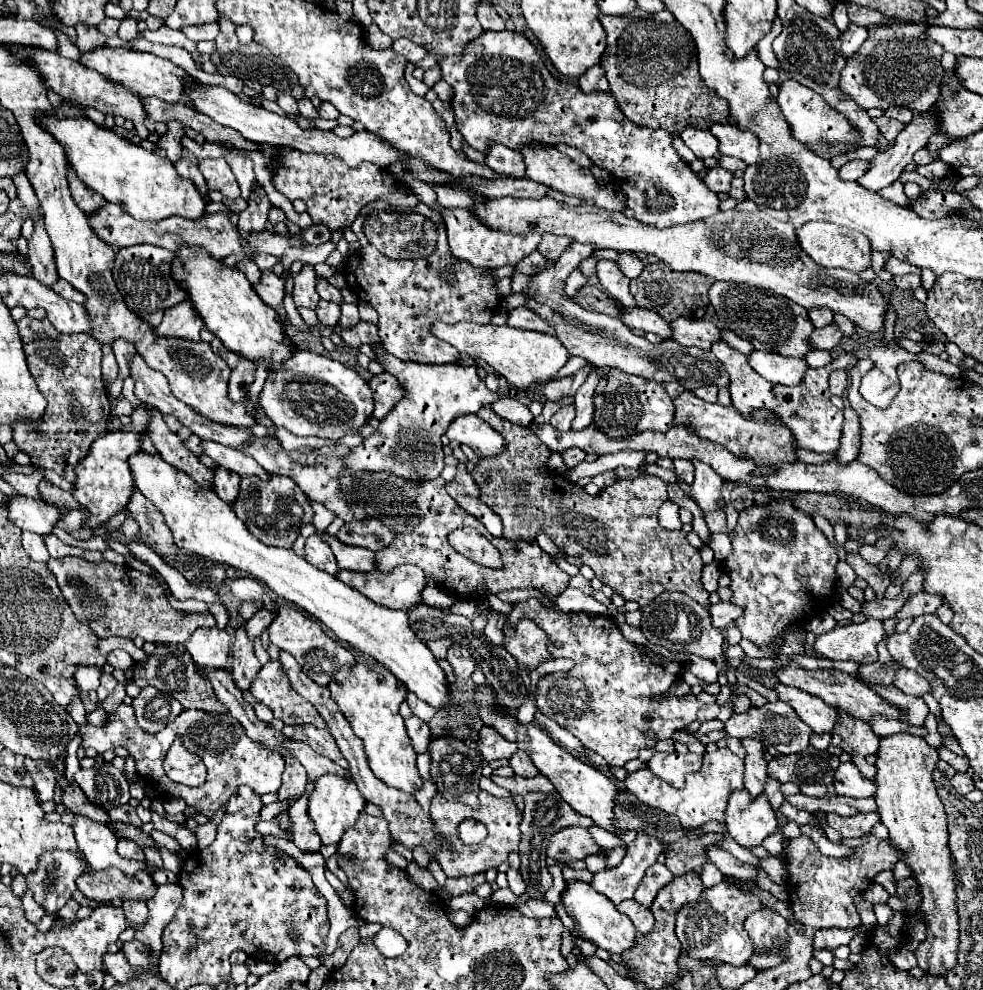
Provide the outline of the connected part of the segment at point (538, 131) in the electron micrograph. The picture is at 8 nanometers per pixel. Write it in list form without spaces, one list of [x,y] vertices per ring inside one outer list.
[[[484,31],[482,37],[474,41],[474,45],[466,47],[466,53],[462,53],[462,57],[440,55],[438,61],[442,79],[454,89],[452,109],[458,131],[474,149],[486,153],[486,141],[502,141],[502,145],[510,149],[516,149],[526,141],[538,141],[544,145],[566,143],[570,147],[576,147],[578,151],[586,153],[594,165],[606,169],[614,177],[618,189],[626,195],[626,205],[634,211],[636,221],[660,229],[718,213],[718,195],[698,179],[688,163],[682,161],[678,151],[672,147],[670,133],[666,133],[664,129],[654,131],[634,125],[628,117],[624,117],[610,93],[586,95],[576,85],[552,77],[538,49],[522,33]]]

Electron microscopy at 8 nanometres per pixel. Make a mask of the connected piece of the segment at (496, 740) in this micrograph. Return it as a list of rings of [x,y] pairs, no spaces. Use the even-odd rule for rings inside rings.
[[[486,725],[480,729],[478,747],[480,747],[480,753],[484,755],[486,761],[510,759],[514,755],[514,751],[518,751],[518,747],[512,741],[504,739],[494,727],[486,727]]]

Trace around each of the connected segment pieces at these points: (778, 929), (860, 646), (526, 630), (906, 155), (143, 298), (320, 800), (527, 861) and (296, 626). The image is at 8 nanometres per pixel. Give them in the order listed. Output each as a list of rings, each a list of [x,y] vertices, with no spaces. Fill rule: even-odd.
[[[760,909],[748,915],[744,927],[754,943],[754,953],[778,951],[776,947],[782,947],[786,943],[786,919],[776,911]]]
[[[866,619],[864,623],[850,623],[844,627],[834,627],[828,633],[822,633],[814,641],[814,649],[834,661],[856,661],[856,663],[874,663],[876,645],[886,637],[882,621]]]
[[[522,619],[518,623],[518,629],[512,631],[506,621],[504,637],[506,637],[506,651],[514,655],[518,665],[528,667],[530,671],[542,665],[546,659],[550,659],[550,653],[546,649],[548,635],[530,619]]]
[[[914,115],[912,123],[908,123],[896,143],[888,151],[880,151],[872,161],[868,171],[856,181],[868,191],[880,191],[882,187],[894,183],[906,165],[912,163],[912,155],[926,147],[928,139],[934,135],[934,117],[928,115]]]
[[[132,245],[116,253],[116,261],[114,261],[116,287],[122,293],[126,307],[152,327],[160,325],[166,309],[186,301],[186,291],[180,289],[178,283],[172,279],[170,273],[172,261],[174,261],[174,253],[166,249],[158,249],[154,245]]]
[[[322,775],[316,781],[316,787],[310,795],[310,805],[308,805],[308,813],[316,825],[318,835],[322,837],[324,845],[336,845],[342,835],[354,827],[356,819],[360,817],[362,809],[366,805],[366,799],[362,797],[362,793],[358,791],[358,787],[354,785],[352,777],[338,777],[338,775]]]
[[[530,793],[524,797],[524,819],[520,823],[520,831],[522,831],[522,841],[520,841],[520,875],[526,883],[526,895],[532,899],[544,899],[546,891],[552,887],[552,875],[546,867],[546,847],[550,843],[552,833],[558,833],[564,827],[592,827],[592,819],[586,815],[576,813],[562,797],[558,797],[558,793]]]
[[[284,605],[278,609],[278,615],[274,617],[274,621],[270,623],[268,627],[268,633],[270,633],[270,641],[278,647],[278,649],[284,649],[288,653],[292,653],[298,661],[298,665],[302,667],[302,671],[318,685],[326,687],[334,673],[338,673],[338,669],[342,665],[354,665],[356,659],[352,655],[350,649],[342,647],[336,639],[330,639],[328,633],[322,629],[322,625],[314,619],[310,619],[308,615],[304,615],[304,611],[300,609],[294,609],[290,605]]]

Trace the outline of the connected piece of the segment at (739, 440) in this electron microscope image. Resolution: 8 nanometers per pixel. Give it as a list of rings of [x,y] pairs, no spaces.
[[[684,391],[678,397],[672,399],[676,411],[674,411],[674,425],[694,429],[698,437],[704,437],[708,441],[720,443],[732,453],[738,453],[742,457],[754,457],[758,463],[782,463],[782,461],[796,461],[796,441],[788,429],[782,429],[770,413],[756,413],[754,419],[742,419],[738,417],[738,411],[730,405],[724,407],[720,403],[706,403],[698,399],[692,391]]]

